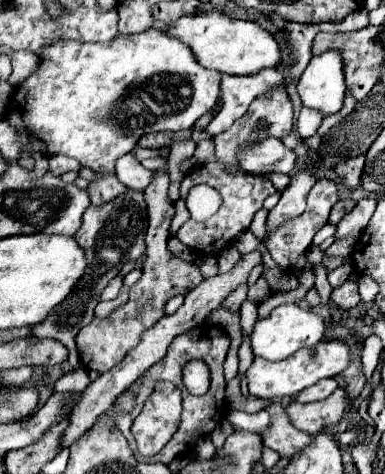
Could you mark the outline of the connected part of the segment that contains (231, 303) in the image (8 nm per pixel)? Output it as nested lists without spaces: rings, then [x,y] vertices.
[[[244,282],[244,284],[240,284],[240,286],[238,286],[236,290],[232,290],[232,292],[228,294],[228,298],[222,302],[222,308],[230,310],[230,312],[240,312],[242,302],[246,300],[246,298],[244,298],[246,290],[248,290],[248,284],[246,284],[246,282]]]

